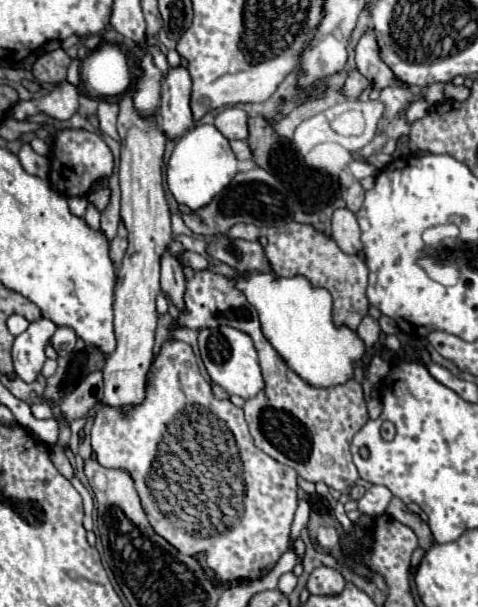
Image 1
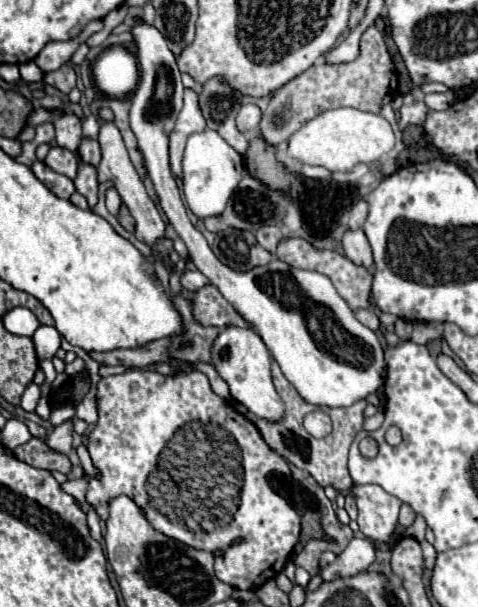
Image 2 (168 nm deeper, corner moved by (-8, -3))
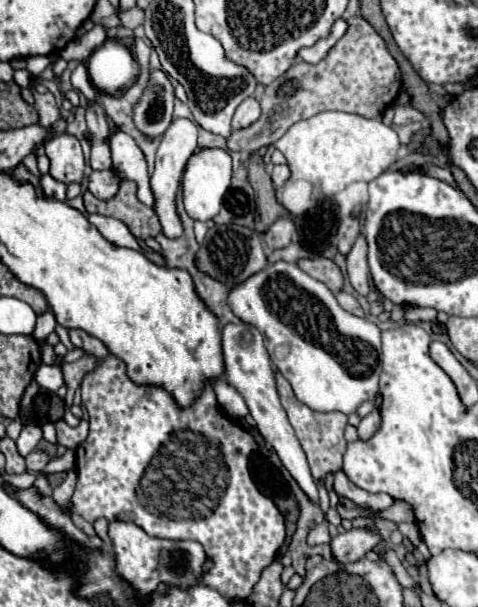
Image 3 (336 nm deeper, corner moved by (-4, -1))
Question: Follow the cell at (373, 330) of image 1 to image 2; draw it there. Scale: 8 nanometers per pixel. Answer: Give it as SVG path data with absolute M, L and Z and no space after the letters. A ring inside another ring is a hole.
M357 310L355 316L357 316L357 320L359 320L361 324L365 324L367 328L371 328L373 332L379 330L379 318L375 316L373 310Z

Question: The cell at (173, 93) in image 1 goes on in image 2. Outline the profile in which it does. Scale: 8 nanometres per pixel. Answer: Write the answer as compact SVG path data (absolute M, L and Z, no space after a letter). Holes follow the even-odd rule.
M185 88L185 104L177 116L177 124L171 132L169 140L169 156L171 156L171 170L175 176L181 176L181 158L185 150L185 142L191 134L201 132L205 128L205 118L201 116L201 106L197 100L197 92Z

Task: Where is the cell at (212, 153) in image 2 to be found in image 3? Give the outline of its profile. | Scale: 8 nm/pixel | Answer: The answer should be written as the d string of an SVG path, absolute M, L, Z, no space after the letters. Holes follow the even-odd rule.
M201 148L199 152L195 152L185 168L183 174L183 204L187 214L193 220L211 220L223 202L223 196L231 184L231 158L225 150L217 150L217 148Z

